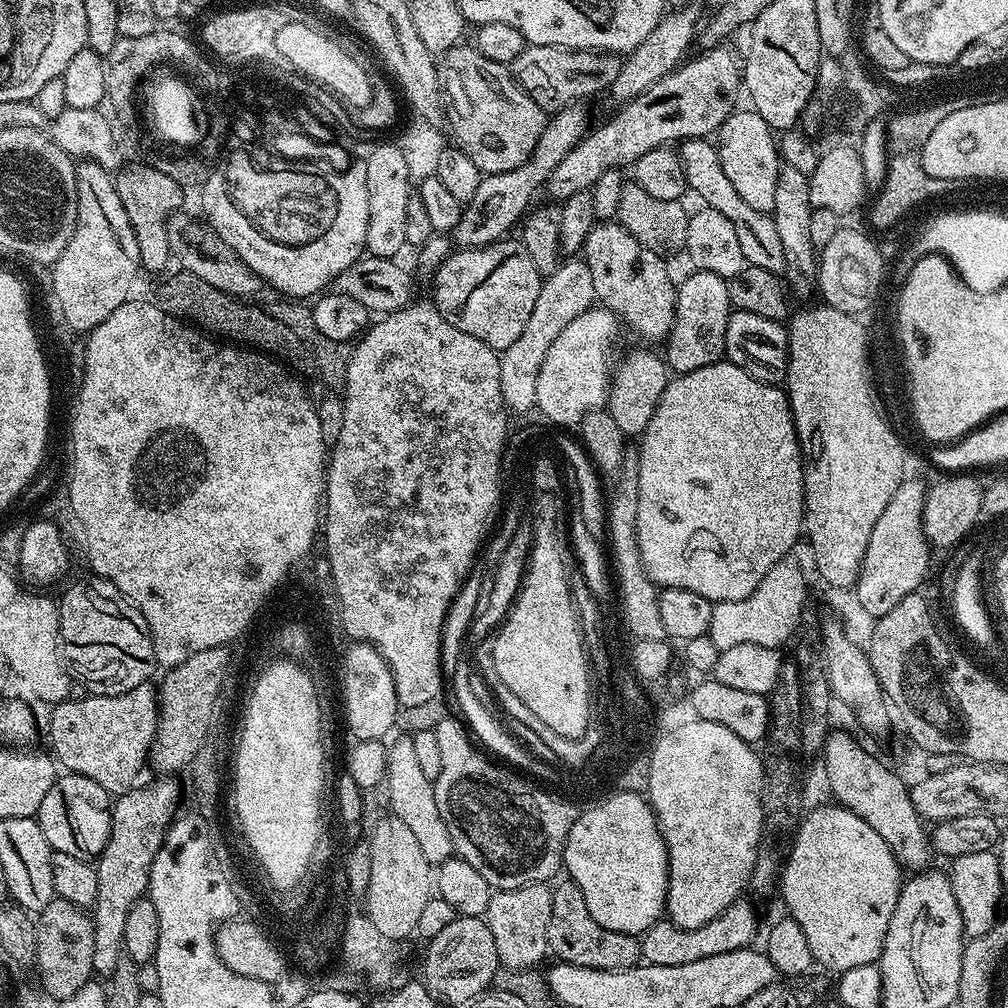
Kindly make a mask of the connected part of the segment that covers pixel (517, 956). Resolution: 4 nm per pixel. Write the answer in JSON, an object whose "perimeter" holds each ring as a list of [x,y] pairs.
{"perimeter":[[[547,883],[527,884],[514,890],[493,891],[486,921],[497,946],[497,958],[505,968],[535,969],[539,960],[549,955],[550,902],[552,888]]]}

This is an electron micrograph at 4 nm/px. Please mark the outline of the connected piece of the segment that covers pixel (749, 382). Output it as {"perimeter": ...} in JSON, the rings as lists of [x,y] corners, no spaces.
{"perimeter":[[[721,362],[702,366],[702,370],[694,370],[669,379],[666,390],[658,402],[658,410],[654,410],[654,418],[650,418],[650,426],[639,437],[640,456],[638,463],[638,522],[636,537],[640,547],[640,557],[648,577],[660,588],[681,588],[694,590],[694,594],[702,594],[702,598],[715,603],[734,602],[753,594],[766,572],[784,556],[793,551],[796,539],[801,539],[804,527],[804,469],[806,461],[800,455],[800,443],[796,437],[796,427],[792,417],[792,407],[788,401],[787,391],[775,384],[767,384],[742,370],[736,364]]]}

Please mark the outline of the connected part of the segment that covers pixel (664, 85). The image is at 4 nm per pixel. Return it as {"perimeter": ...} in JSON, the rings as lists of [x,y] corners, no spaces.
{"perimeter":[[[725,47],[707,49],[702,54],[704,55],[694,60],[689,59],[643,94],[621,105],[619,107],[621,109],[612,120],[596,130],[594,128],[589,131],[549,174],[546,183],[546,193],[548,192],[549,198],[552,199],[549,201],[563,202],[574,194],[591,190],[602,174],[610,170],[631,167],[649,150],[685,140],[705,139],[717,133],[726,118],[735,111],[736,96],[740,94],[742,88],[742,72],[737,60],[735,62]]]}

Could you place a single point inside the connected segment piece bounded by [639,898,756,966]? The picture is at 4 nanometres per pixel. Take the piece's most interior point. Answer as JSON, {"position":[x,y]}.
{"position":[665,944]}

